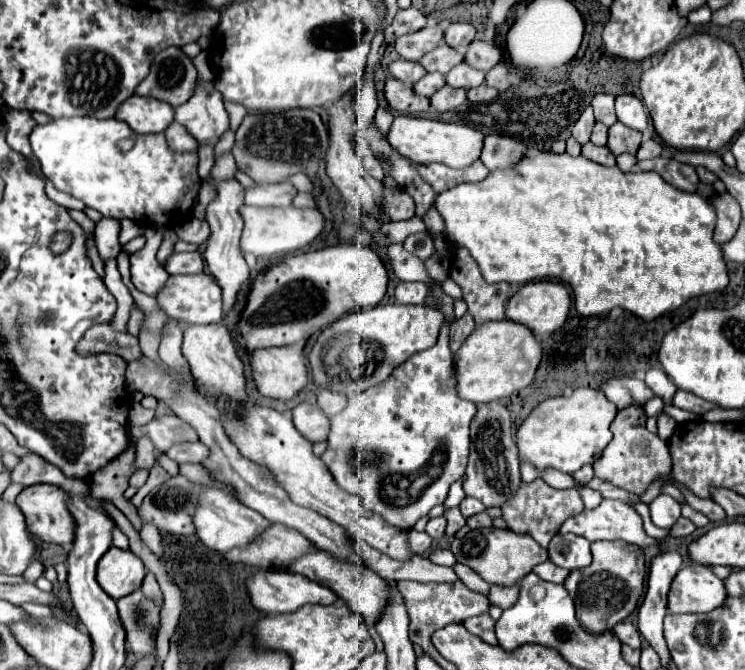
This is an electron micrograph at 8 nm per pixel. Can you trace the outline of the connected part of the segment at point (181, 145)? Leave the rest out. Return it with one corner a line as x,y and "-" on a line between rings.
176,121
170,123
170,127
168,127
168,131
164,131
164,135
166,135
166,143
168,143
170,151
182,151
182,153
198,151
198,147
196,147
196,143
192,143
192,137
188,135
188,131
184,131
184,127
180,127
180,123
176,123

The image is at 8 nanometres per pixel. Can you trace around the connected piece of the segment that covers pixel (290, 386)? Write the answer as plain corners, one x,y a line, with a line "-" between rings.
292,345
254,351
252,375
262,395
282,401
296,397
308,385
304,353

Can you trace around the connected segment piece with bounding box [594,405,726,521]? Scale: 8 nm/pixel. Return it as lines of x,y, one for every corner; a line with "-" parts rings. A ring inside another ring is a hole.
630,405
626,409
620,409
616,419
612,421
612,441
608,443
608,447
604,449
602,457
594,463
594,477
604,479
616,487
622,487
630,493
642,495
646,493
646,489
650,487
650,483
654,481
668,481
670,485
678,487
682,491
682,495
686,497
688,505
700,513
704,513
710,521
724,521
724,509
720,505
716,505
710,499
700,499
694,493
690,493
682,483
676,483
670,475
672,475
672,457
668,451
666,441
662,441
658,435
650,433
646,429
646,413
644,413
644,405

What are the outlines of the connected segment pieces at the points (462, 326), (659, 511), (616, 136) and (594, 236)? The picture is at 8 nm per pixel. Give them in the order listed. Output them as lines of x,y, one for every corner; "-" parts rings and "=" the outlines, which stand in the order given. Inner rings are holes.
468,313
462,319
456,319
452,323
452,327
450,327
450,349
454,353
462,347
462,343
468,339
468,335
474,331
474,327
476,327
476,323
474,323
472,315
468,315
=
658,495
648,507
656,527
672,527
680,517
680,503
668,495
=
620,121
608,129
608,149
614,155
622,155
622,153
634,155
638,151
640,143
642,143
642,133
624,127
=
548,151
528,153
514,167
494,169
494,171
490,171
490,175
486,179
482,179
478,183
460,183
460,185
456,185
456,187
452,187
448,191
442,191
434,199
434,209
444,219
446,235
458,247
464,247
464,249
470,251
470,255
480,265
482,275
484,275
484,279
488,283
498,283
498,281
528,283
528,281
540,281
540,279
558,279
558,281
570,283
570,287
574,291
576,309
584,317
602,315
602,313
612,311
614,307
622,307
622,309
632,311
634,315
650,321
650,319
654,319
654,317
658,317
658,315
662,315
666,311
678,309
690,297
698,297
698,295
710,293
710,291
720,291
720,289
724,289
728,285
728,269
726,269
726,263
722,259
720,245
716,245
714,239
712,239
712,231
714,231
714,225
716,225
714,207
710,205
710,201
702,199
698,193
678,191
676,187
666,183
656,171
624,173
616,165
614,167
606,167
606,165
600,165
600,163
594,163
594,161
586,159
584,155
572,157
568,153
560,153
558,155
558,153
548,153

